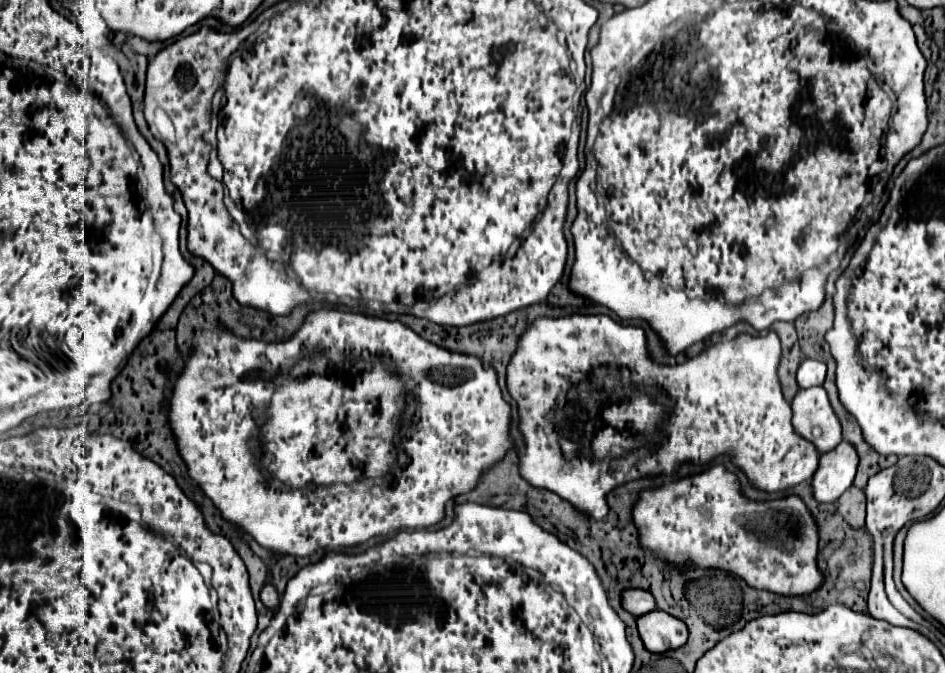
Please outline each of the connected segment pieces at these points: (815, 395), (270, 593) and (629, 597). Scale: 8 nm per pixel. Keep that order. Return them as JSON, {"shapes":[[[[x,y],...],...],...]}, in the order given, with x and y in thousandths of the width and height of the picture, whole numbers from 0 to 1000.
{"shapes":[[[[869,574],[846,579],[837,597],[839,636],[846,648],[860,657],[867,672],[877,672],[890,651],[890,630]]],[[[287,868],[278,871],[278,877],[276,877],[276,895],[278,895],[283,903],[287,903],[287,906],[291,906],[291,903],[295,900],[295,883],[293,883],[291,871],[287,871]]],[[[661,877],[657,883],[657,900],[670,915],[680,915],[693,903],[693,892],[685,877]]]]}

